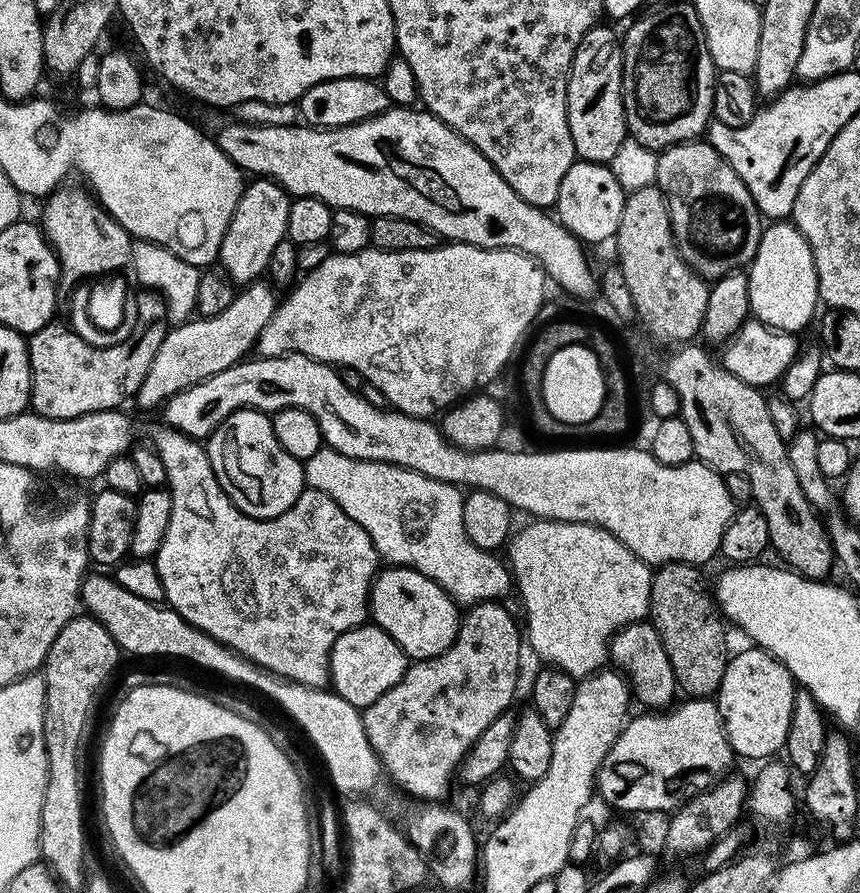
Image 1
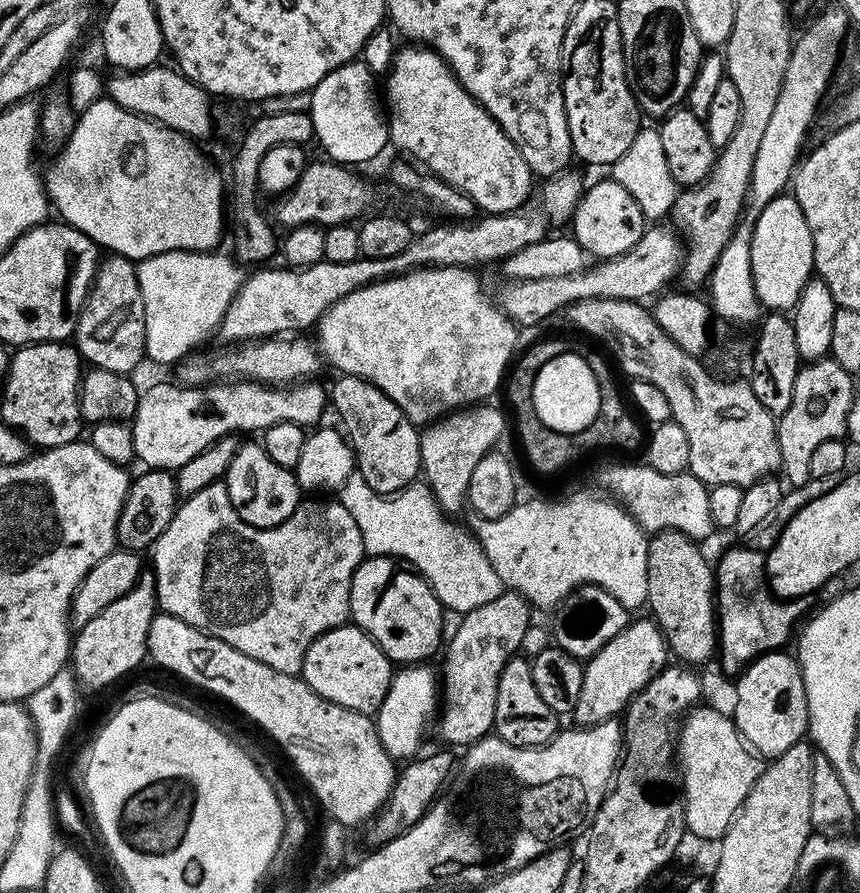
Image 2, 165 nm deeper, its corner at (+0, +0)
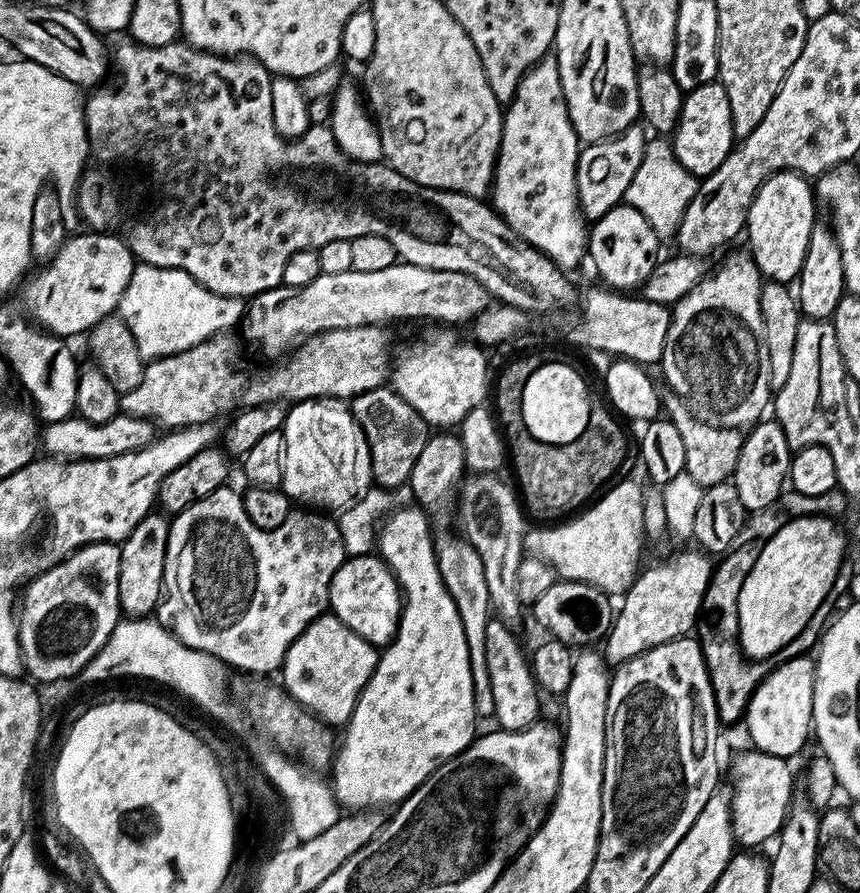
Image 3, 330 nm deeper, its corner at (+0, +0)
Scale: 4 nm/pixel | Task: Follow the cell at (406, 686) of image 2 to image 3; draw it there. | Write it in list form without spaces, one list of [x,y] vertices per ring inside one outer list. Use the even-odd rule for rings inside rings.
[[[420,506],[395,509],[379,525],[378,555],[400,584],[400,625],[392,643],[379,653],[374,674],[370,674],[370,682],[366,682],[354,714],[343,725],[344,737],[341,740],[339,737],[330,765],[332,795],[337,804],[348,810],[372,810],[380,806],[376,804],[399,805],[438,766],[470,747],[478,735],[466,634],[454,598],[447,592],[439,573],[428,512]]]

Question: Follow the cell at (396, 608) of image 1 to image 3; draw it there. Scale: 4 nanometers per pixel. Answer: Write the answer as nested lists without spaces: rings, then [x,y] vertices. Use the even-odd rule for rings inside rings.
[[[379,555],[348,556],[334,574],[328,595],[331,615],[337,616],[354,634],[377,646],[387,646],[400,625],[402,593],[396,575]]]

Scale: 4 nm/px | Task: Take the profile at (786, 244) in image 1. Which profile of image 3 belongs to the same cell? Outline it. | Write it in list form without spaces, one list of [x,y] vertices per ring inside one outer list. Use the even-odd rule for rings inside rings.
[[[775,172],[758,190],[748,211],[746,237],[752,247],[750,258],[761,277],[792,282],[802,270],[812,228],[818,222],[818,201],[814,188],[799,172]]]

